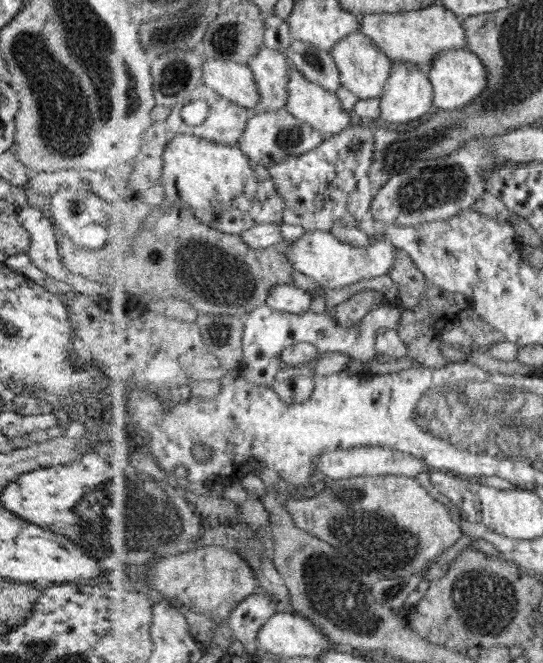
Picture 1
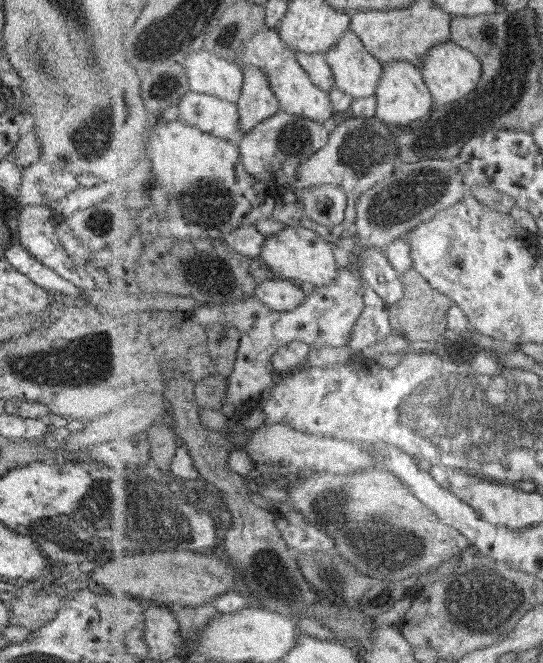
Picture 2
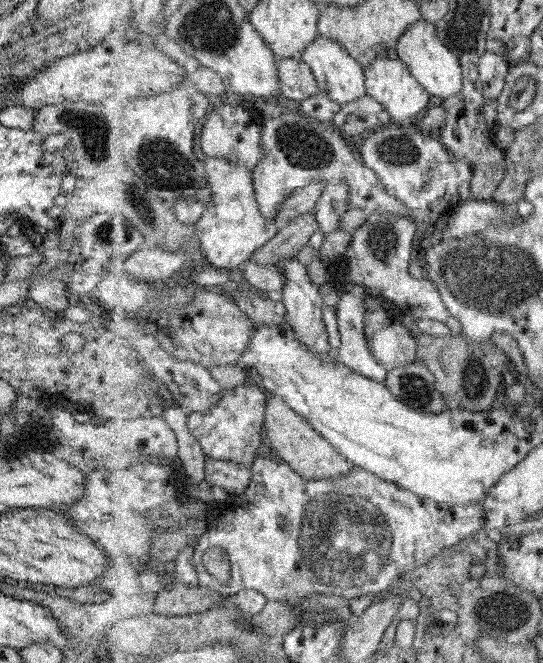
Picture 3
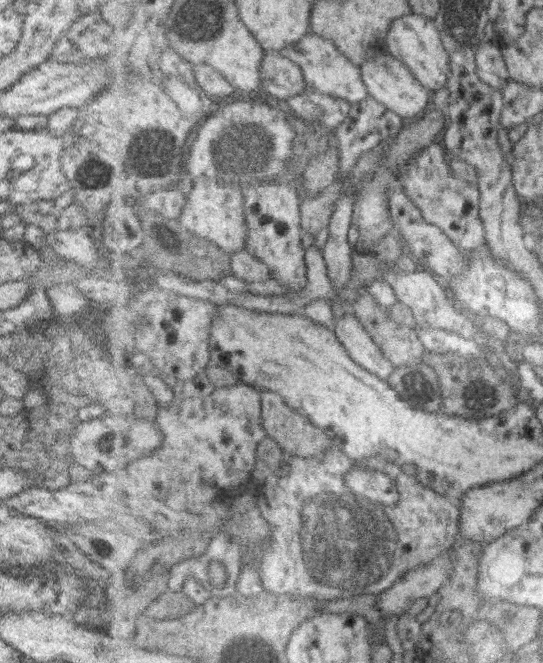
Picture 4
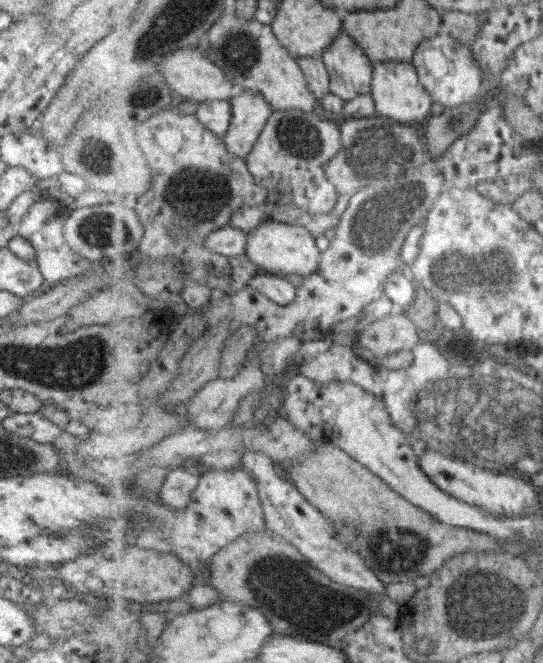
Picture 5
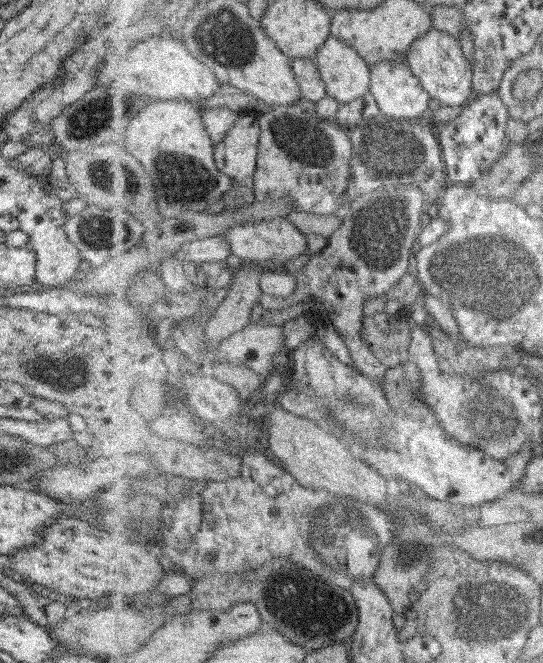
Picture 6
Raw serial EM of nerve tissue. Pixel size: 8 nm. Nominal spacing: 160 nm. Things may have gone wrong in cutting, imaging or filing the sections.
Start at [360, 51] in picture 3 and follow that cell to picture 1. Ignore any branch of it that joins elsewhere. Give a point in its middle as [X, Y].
[417, 38]

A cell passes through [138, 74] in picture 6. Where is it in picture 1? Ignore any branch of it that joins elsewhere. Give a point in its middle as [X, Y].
[235, 81]

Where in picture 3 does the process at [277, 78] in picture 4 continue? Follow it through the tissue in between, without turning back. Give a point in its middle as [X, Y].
[298, 83]

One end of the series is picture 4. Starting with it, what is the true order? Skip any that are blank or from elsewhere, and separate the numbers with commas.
4, 3, 6, 5, 2, 1

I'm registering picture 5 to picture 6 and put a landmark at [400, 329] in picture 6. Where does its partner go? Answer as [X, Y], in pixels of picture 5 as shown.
[400, 329]

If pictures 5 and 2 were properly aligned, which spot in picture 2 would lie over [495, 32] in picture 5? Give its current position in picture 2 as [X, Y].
[495, 32]

